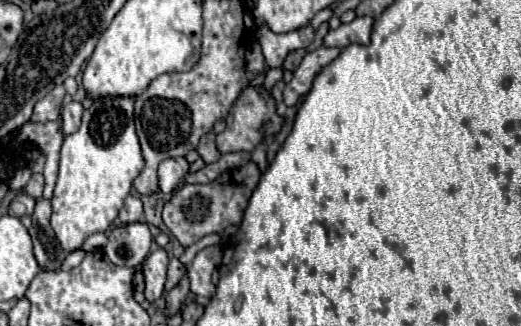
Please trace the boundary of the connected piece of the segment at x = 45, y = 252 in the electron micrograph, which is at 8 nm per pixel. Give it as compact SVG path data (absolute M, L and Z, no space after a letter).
M38 199L36 209L32 213L30 237L34 241L34 255L42 271L58 271L68 257L68 253L60 247L50 227L50 201Z

